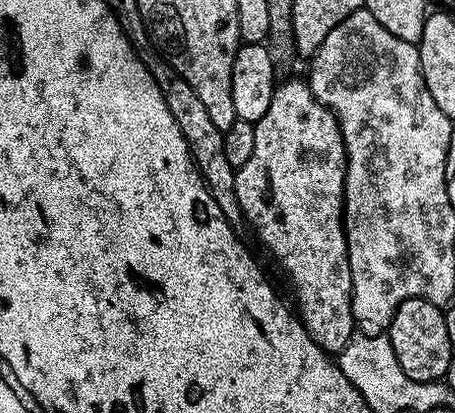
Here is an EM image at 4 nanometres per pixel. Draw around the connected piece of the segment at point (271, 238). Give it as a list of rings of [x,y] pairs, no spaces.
[[[303,78],[288,79],[277,86],[274,97],[270,101],[270,109],[266,109],[266,117],[262,117],[254,125],[254,153],[250,153],[250,161],[238,168],[236,173],[236,192],[238,193],[238,205],[242,209],[247,226],[256,230],[258,238],[264,242],[264,247],[280,262],[282,270],[288,274],[292,282],[292,291],[296,294],[295,306],[298,308],[298,318],[310,333],[310,337],[329,355],[339,356],[342,349],[351,341],[356,331],[356,322],[352,312],[352,278],[350,277],[350,265],[348,264],[348,242],[344,240],[344,170],[348,164],[348,155],[344,151],[344,138],[340,132],[340,120],[328,110],[327,107],[312,96],[307,82]]]

